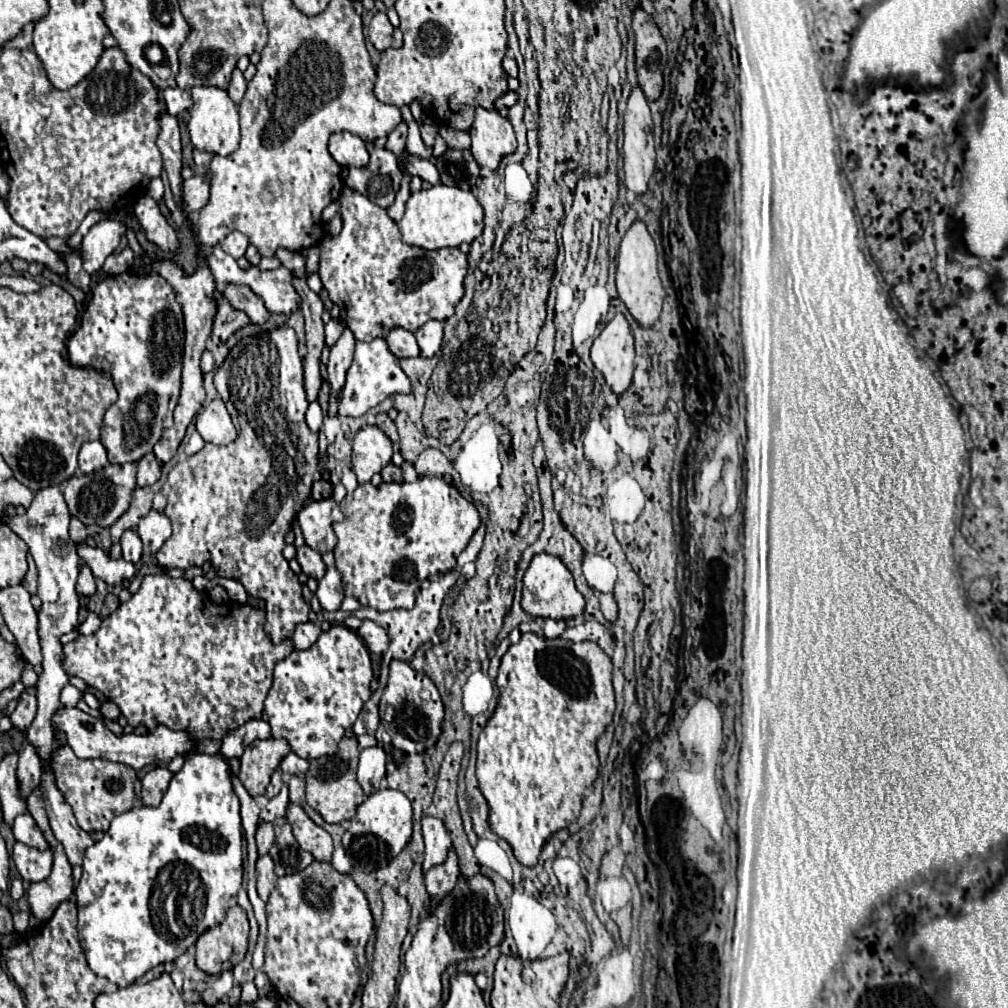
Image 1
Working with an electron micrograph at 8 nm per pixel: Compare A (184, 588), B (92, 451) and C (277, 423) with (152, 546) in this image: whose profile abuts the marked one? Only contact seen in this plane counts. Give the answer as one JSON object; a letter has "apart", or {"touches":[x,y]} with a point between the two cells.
{"A":"apart","B":"apart","C":{"touches":[171,531]}}

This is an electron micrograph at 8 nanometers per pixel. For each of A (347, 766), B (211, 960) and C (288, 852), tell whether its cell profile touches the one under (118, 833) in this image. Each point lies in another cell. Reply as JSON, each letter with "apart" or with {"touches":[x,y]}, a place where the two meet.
{"A":"apart","B":{"touches":[215,924]},"C":"apart"}

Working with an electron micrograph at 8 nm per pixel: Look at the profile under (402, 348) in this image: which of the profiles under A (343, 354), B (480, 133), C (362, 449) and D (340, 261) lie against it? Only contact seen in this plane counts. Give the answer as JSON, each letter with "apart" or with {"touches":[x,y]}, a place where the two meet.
{"A":"apart","B":"apart","C":"apart","D":{"touches":[396,327]}}

